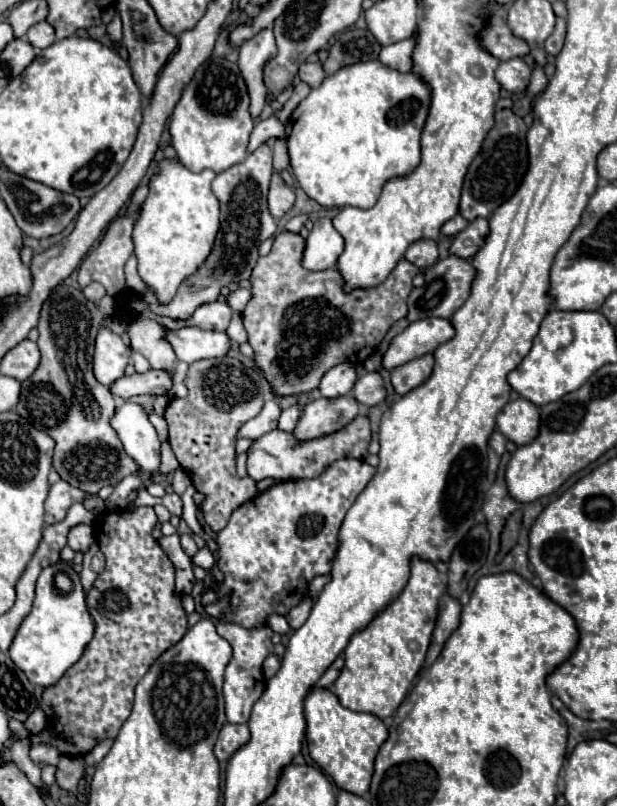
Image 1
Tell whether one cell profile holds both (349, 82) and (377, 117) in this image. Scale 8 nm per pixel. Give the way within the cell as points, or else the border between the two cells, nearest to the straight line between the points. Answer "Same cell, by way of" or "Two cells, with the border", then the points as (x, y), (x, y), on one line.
Same cell, by way of (363, 105)

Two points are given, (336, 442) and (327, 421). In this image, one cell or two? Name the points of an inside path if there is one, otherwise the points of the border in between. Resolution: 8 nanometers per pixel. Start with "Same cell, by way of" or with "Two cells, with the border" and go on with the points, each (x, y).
Two cells, with the border (293, 432), (293, 435), (299, 441), (329, 436), (331, 433), (339, 431), (339, 429), (344, 429), (362, 412)

